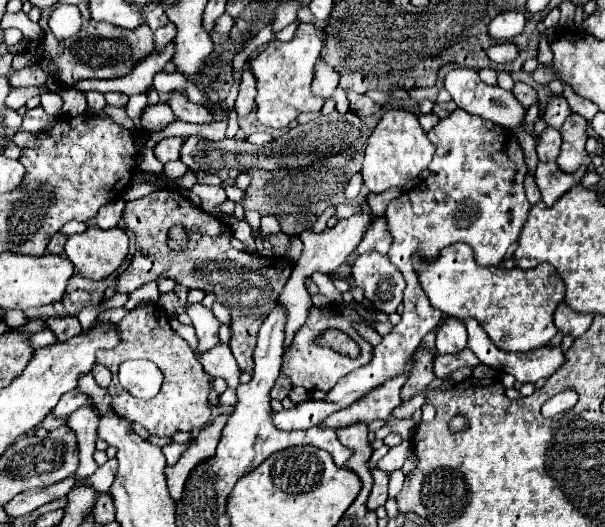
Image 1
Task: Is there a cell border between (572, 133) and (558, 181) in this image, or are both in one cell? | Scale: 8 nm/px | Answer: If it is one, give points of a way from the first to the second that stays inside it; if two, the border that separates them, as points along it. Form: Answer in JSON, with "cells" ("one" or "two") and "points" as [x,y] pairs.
{"cells":"two","points":[[557,161],[558,167],[561,168],[563,172],[573,173],[576,170],[579,170],[581,166],[587,166],[590,169]]}

